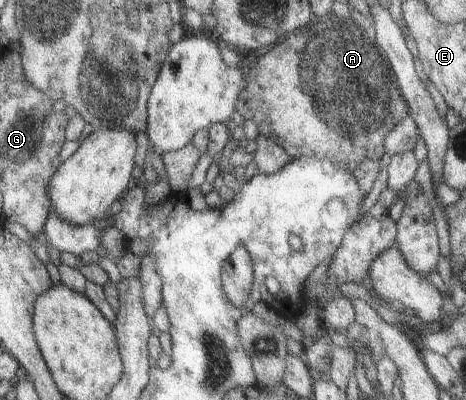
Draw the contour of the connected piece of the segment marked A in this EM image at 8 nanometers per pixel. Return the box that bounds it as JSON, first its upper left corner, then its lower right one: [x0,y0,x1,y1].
[235,18,408,172]

